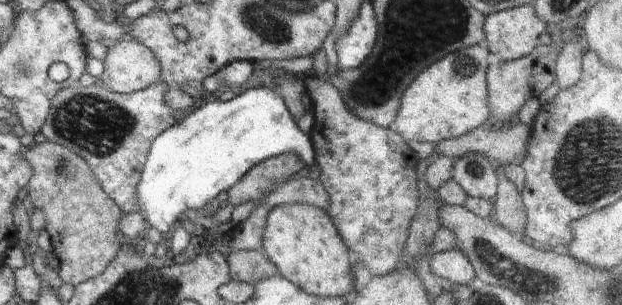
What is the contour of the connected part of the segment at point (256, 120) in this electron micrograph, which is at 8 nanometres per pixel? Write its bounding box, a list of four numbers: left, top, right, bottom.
[136,86,315,237]

